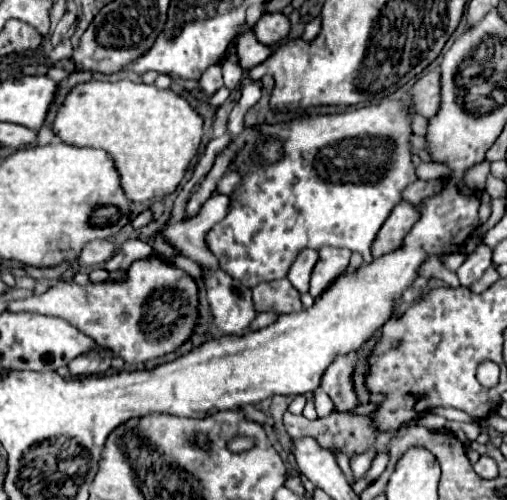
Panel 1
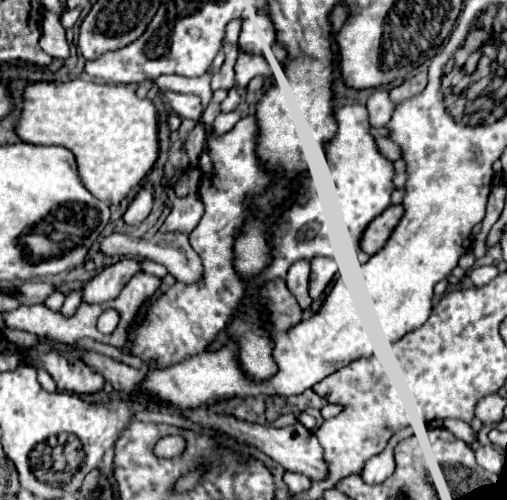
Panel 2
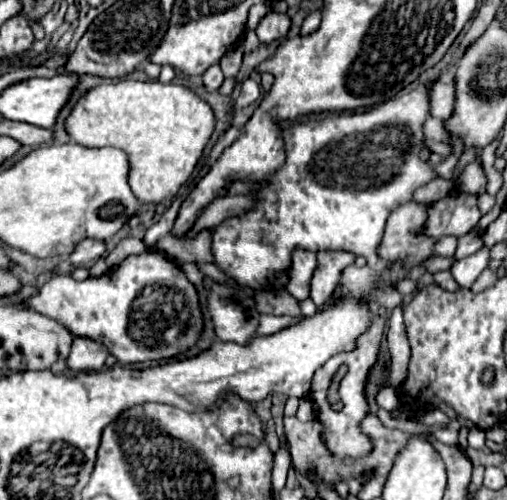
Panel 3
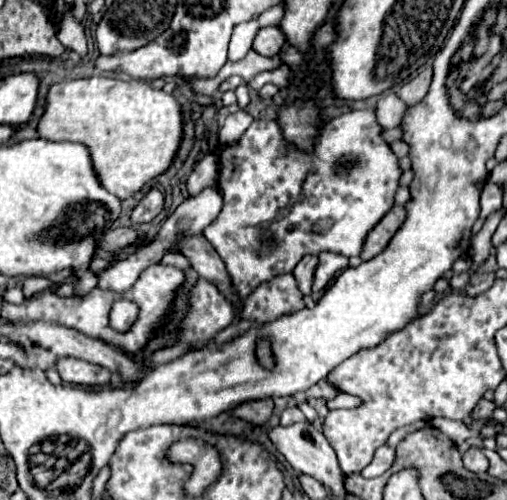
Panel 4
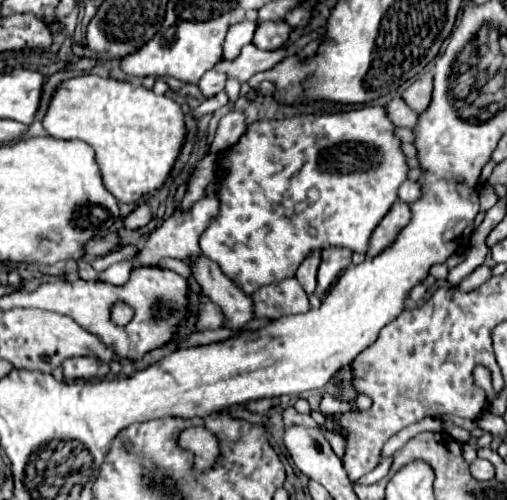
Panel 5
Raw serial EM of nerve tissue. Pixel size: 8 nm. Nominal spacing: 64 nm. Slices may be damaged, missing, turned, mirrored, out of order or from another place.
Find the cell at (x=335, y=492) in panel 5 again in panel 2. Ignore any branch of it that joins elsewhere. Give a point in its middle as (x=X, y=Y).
(x=297, y=449)

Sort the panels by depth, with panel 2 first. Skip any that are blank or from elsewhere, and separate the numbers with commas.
2, 4, 5, 1, 3

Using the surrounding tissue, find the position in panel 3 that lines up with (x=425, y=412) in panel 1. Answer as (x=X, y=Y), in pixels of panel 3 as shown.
(x=427, y=418)

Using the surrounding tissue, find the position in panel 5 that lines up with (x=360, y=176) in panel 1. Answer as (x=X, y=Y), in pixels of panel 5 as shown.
(x=362, y=172)

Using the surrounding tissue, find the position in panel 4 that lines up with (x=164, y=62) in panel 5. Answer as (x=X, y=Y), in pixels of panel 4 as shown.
(x=174, y=62)

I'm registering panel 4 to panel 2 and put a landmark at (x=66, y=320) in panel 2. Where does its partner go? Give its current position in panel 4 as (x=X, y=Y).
(x=71, y=316)

